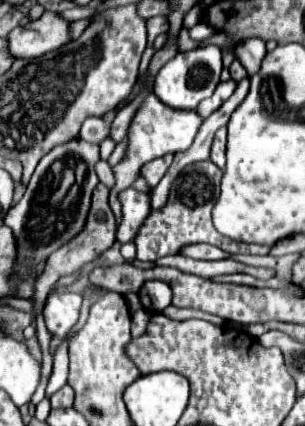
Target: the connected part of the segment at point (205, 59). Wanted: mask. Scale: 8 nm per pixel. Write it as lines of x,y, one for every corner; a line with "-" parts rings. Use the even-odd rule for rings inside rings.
207,45
193,51
181,51
177,53
167,65
161,67
161,71
155,77
155,95
169,107
175,109
195,109
203,99
211,97
221,75
223,63
221,63
221,49
215,45

